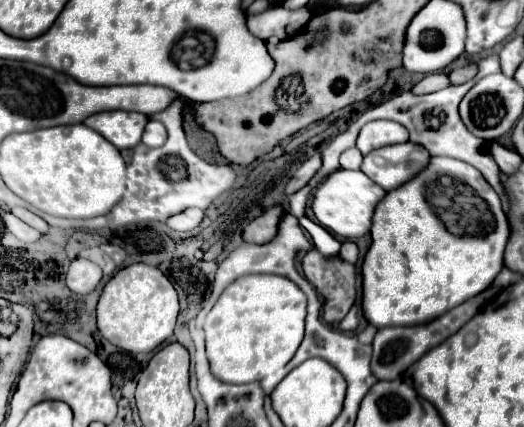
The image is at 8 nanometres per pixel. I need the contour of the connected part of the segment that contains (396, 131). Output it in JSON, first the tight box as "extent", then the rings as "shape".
{"extent":[357,121,409,155],"shape":[[[371,121],[367,123],[359,137],[357,137],[357,149],[367,155],[373,149],[385,147],[385,145],[395,145],[401,141],[407,141],[409,133],[403,125],[397,125],[393,121]]]}

